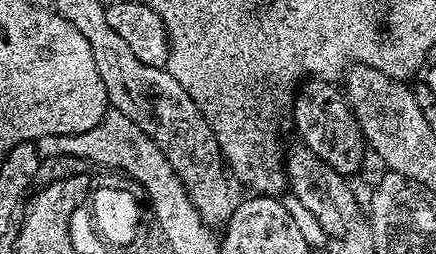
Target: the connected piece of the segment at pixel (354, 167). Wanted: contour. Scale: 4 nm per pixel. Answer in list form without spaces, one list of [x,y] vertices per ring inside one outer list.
[[[321,77],[303,82],[297,92],[299,95],[298,104],[294,107],[294,119],[298,122],[299,133],[302,134],[299,135],[301,142],[309,147],[312,154],[320,157],[320,161],[332,165],[336,173],[354,177],[362,167],[362,158],[368,155],[368,144],[345,94],[339,88],[337,91],[334,86],[333,82]]]

